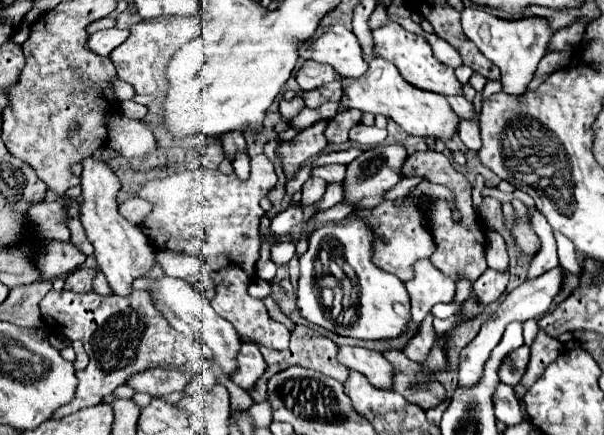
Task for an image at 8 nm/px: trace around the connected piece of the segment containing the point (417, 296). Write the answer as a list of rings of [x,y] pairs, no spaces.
[[[427,259],[415,263],[415,277],[405,287],[411,295],[411,317],[415,323],[421,323],[433,305],[451,303],[455,297],[455,281]]]

